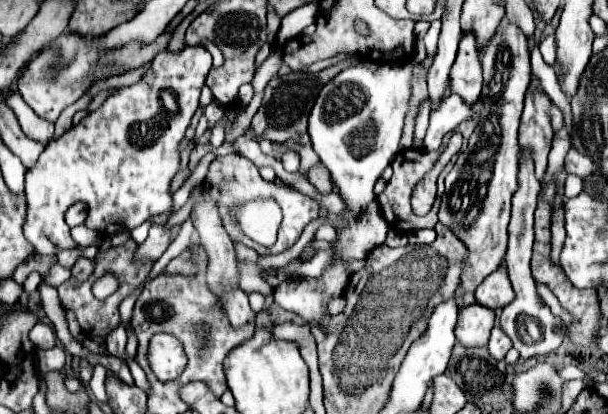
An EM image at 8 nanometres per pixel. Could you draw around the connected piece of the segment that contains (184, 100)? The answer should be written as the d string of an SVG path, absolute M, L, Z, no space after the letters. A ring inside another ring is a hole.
M184 47L180 53L162 51L152 63L150 79L140 79L136 85L120 87L116 95L110 95L100 109L92 111L76 127L66 131L62 137L52 141L40 155L38 163L28 169L25 175L25 195L27 200L26 225L24 233L34 245L36 255L56 255L62 249L77 246L70 234L70 227L64 215L70 205L84 203L88 209L86 225L106 237L124 231L130 233L142 221L156 215L172 215L174 203L170 195L170 181L180 171L180 143L184 139L186 127L198 107L200 89L212 67L212 55L204 47ZM160 91L172 91L178 103L176 113L168 113L160 103Z

